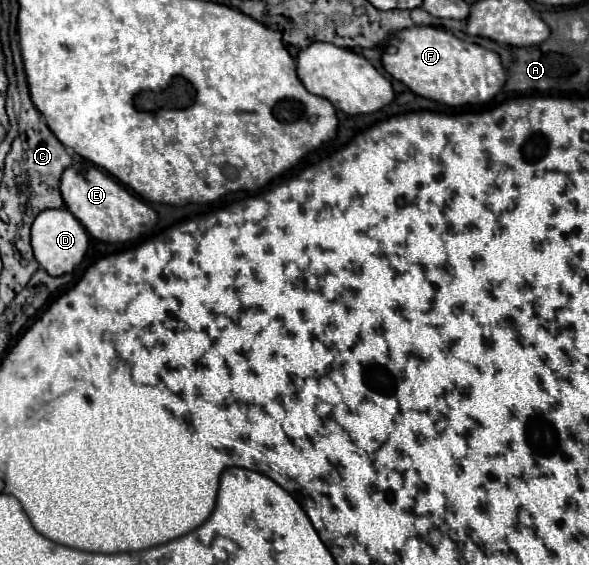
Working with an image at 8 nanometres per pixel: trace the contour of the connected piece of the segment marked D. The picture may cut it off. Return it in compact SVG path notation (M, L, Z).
M46 209L42 211L32 225L32 249L36 261L50 273L50 275L66 275L72 273L84 259L88 251L90 237L82 223L66 209Z

